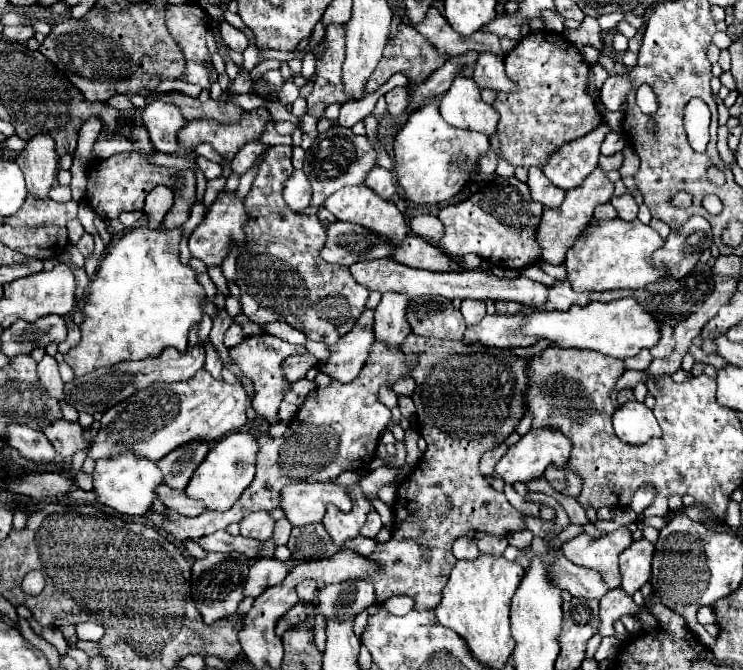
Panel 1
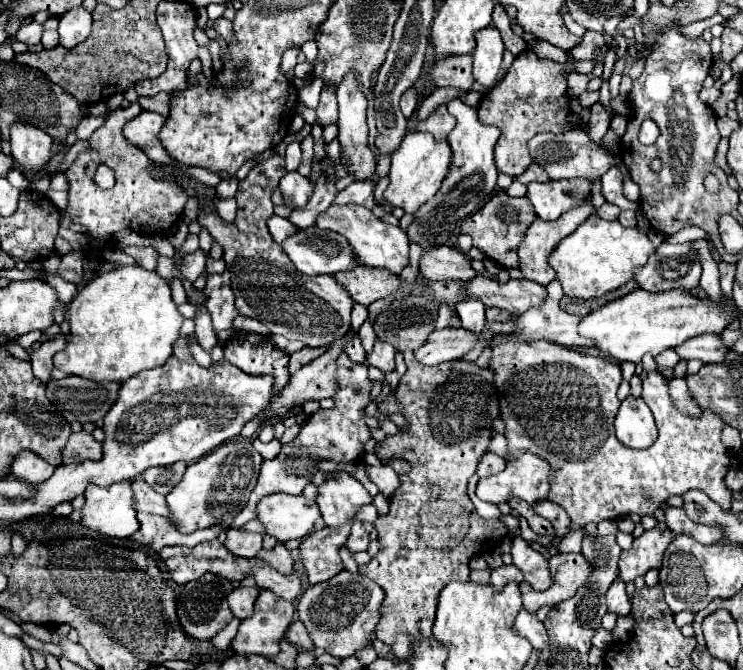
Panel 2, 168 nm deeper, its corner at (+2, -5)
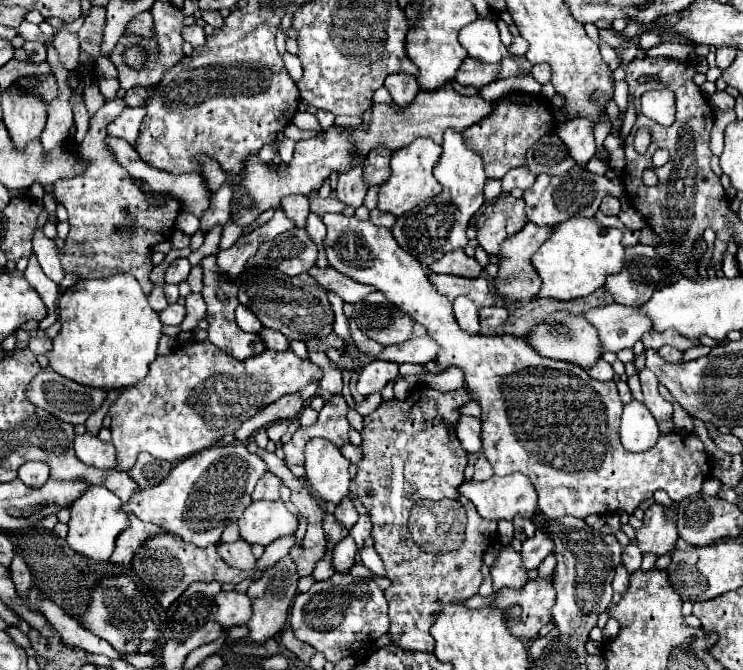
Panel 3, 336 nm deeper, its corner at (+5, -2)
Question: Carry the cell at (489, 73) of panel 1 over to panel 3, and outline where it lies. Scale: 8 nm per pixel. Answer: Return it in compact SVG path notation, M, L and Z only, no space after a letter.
M475 20L459 32L461 46L471 58L487 64L497 64L505 56L511 56L507 46L499 40L499 30L493 20Z

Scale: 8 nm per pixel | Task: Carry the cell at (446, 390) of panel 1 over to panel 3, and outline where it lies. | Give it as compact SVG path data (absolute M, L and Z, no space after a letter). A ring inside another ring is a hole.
M417 386L405 400L397 400L397 398L391 398L387 402L383 402L373 414L365 416L365 428L361 432L363 436L363 444L361 444L361 450L363 450L363 460L357 464L359 466L359 472L357 476L353 478L353 484L351 484L351 492L359 496L359 500L363 502L363 506L367 508L367 514L373 522L373 530L371 530L371 536L375 540L375 550L377 554L381 556L383 560L383 566L387 570L387 578L391 580L391 586L385 590L385 598L389 602L389 620L391 620L391 626L389 626L389 636L391 636L391 642L407 652L427 652L427 654L433 654L433 648L435 648L435 642L429 634L429 628L433 626L433 618L437 618L437 614L441 612L441 606L445 606L445 602L453 602L453 598L461 598L461 600L467 600L471 598L473 594L477 594L481 582L483 582L483 574L481 574L481 558L483 558L483 552L487 550L487 546L491 542L497 540L497 520L487 520L487 518L481 518L477 508L473 508L473 504L467 500L467 502L461 502L461 494L459 494L459 486L463 484L463 470L467 466L467 452L463 450L463 446L459 444L457 440L457 434L455 434L455 428L457 428L457 422L461 418L461 406L465 406L467 402L471 400L471 394L467 388L461 388L461 390L455 390L455 392L439 392L431 386ZM367 488L373 490L371 496L367 496Z

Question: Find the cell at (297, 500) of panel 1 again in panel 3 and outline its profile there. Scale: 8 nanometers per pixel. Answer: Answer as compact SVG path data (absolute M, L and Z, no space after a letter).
M283 500L251 502L239 518L241 538L249 544L267 546L277 538L297 530L297 516L287 510Z

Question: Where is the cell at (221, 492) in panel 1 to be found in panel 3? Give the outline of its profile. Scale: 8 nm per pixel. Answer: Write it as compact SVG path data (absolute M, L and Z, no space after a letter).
M243 442L215 444L181 460L165 482L139 490L123 510L133 512L139 520L167 528L197 546L219 544L225 526L237 522L245 506L251 504L251 492L267 470L265 462L247 450Z

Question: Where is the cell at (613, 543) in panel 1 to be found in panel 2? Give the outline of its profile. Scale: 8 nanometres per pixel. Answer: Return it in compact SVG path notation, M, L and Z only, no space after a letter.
M558 553L550 559L548 565L552 569L552 577L556 577L552 589L534 591L526 581L520 583L524 609L528 609L530 613L536 613L544 605L556 605L564 599L570 599L576 593L576 589L588 581L592 571L588 559L580 553L568 553L568 555Z

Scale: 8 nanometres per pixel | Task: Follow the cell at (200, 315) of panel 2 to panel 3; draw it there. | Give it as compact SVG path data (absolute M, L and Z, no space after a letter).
M191 292L191 294L185 298L185 308L187 308L187 316L185 316L185 320L181 322L181 331L191 332L191 330L197 330L197 324L199 324L199 320L205 316L205 310L207 310L203 296Z

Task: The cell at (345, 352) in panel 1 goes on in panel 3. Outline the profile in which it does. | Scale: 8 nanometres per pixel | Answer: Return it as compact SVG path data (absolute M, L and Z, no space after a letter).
M289 392L289 394L281 396L277 402L265 406L265 410L257 412L253 418L249 418L249 422L243 422L241 428L235 432L235 438L245 442L245 440L249 440L251 434L255 434L257 430L265 428L271 422L277 422L281 418L283 420L291 420L291 418L299 416L301 408L303 408L301 394L299 392Z

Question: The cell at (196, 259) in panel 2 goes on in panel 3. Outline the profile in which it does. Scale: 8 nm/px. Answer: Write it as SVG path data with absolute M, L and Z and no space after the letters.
M177 258L177 260L171 262L171 266L167 268L167 272L165 272L165 282L169 282L169 284L179 284L179 282L187 280L189 270L191 270L189 260L187 260L187 258Z

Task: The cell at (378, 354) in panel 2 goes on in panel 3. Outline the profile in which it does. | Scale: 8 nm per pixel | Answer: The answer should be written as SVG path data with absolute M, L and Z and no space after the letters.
M373 360L363 366L359 380L357 380L357 392L359 394L373 394L383 390L383 386L397 378L399 374L399 364L395 362L383 362L383 360Z

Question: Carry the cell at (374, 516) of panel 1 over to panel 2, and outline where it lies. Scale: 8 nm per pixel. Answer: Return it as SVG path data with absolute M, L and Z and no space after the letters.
M354 521L352 523L352 533L346 541L346 547L352 551L352 553L358 553L358 551L366 551L368 549L368 543L370 543L370 537L368 533L364 531L362 523L360 521Z

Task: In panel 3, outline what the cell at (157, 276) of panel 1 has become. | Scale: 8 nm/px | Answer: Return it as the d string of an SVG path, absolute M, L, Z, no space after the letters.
M131 274L79 280L75 286L67 288L59 298L59 320L63 328L53 340L53 350L47 354L51 368L79 384L105 390L131 386L133 382L145 378L149 364L157 358L157 344L163 336L163 322L159 318L159 312L149 306L149 298L145 296L137 278L133 278Z

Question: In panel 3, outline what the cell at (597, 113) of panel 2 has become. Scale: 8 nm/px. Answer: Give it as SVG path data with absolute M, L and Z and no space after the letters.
M573 118L571 122L559 124L555 132L569 146L569 154L573 154L573 160L577 160L577 164L581 166L585 166L597 150L593 122L589 118Z

